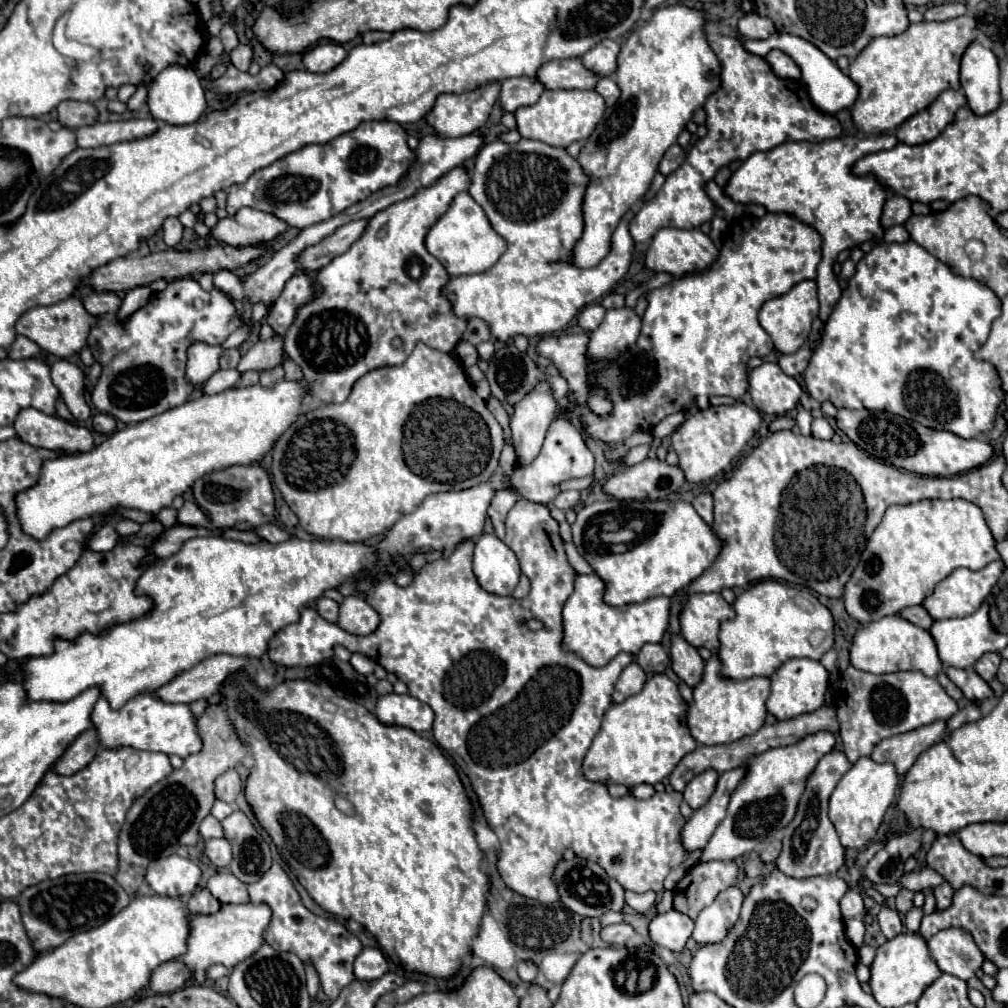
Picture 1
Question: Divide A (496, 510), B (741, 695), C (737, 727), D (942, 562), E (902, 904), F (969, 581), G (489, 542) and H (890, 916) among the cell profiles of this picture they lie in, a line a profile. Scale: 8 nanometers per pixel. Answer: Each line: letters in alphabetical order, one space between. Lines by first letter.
A
B C
D
E
F
G
H

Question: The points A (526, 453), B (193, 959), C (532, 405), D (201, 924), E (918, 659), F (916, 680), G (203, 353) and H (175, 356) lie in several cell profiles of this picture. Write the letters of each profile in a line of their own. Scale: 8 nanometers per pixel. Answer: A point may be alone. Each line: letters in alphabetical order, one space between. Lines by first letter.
A C
B D
E
F
G
H

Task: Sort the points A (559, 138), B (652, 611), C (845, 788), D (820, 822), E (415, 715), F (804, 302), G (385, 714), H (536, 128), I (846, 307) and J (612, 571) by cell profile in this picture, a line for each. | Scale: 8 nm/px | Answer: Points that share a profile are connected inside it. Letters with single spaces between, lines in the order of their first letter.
A H
B
C
D
E G
F
I
J

